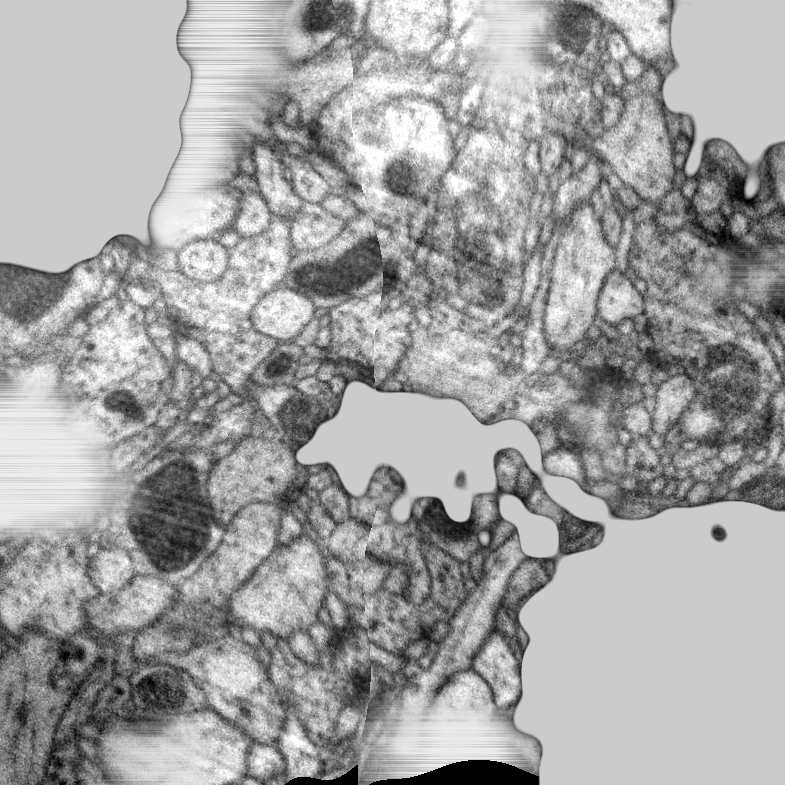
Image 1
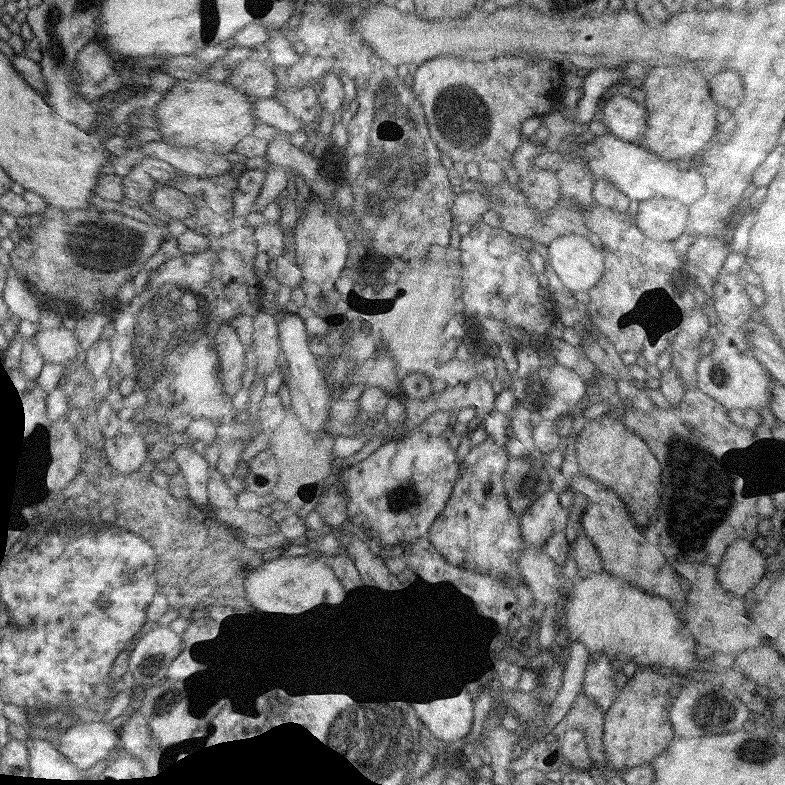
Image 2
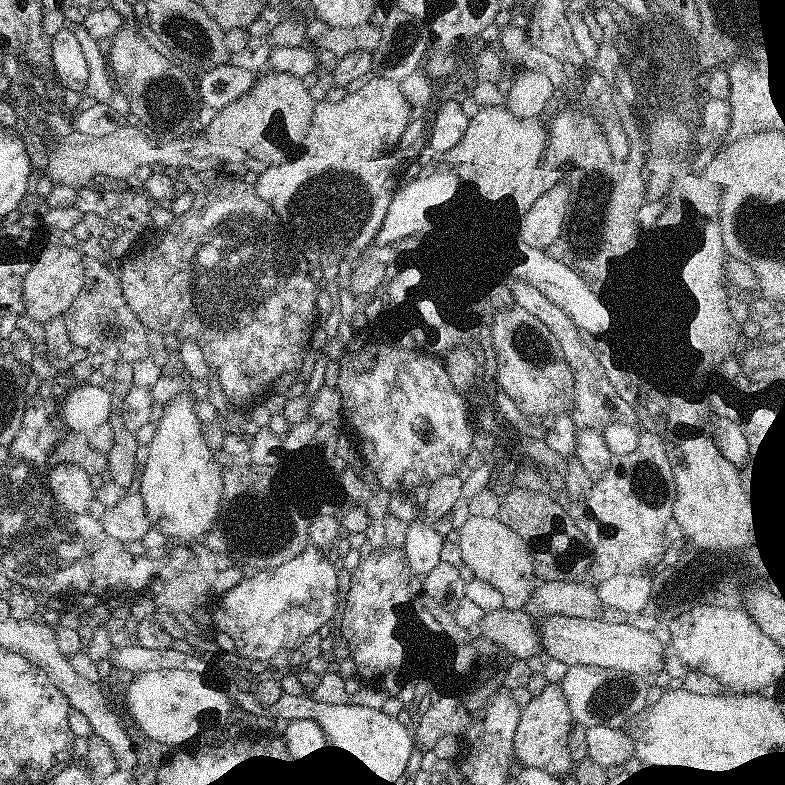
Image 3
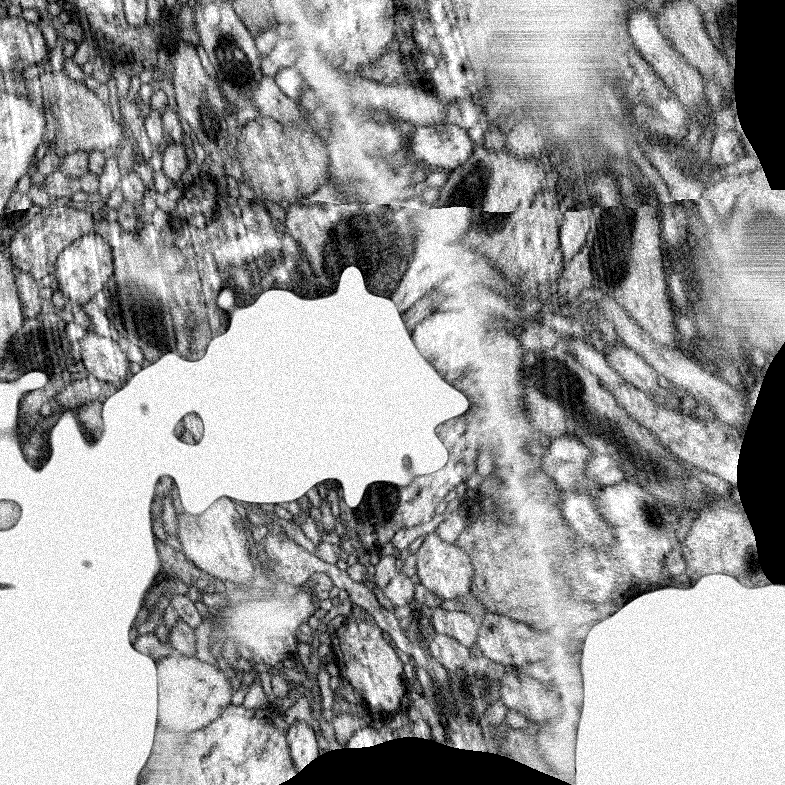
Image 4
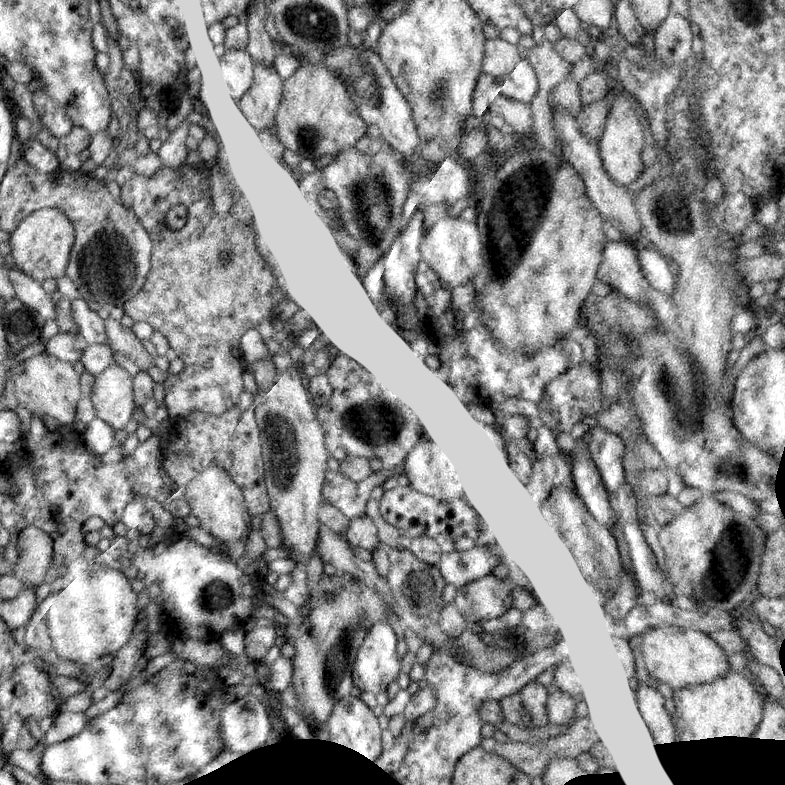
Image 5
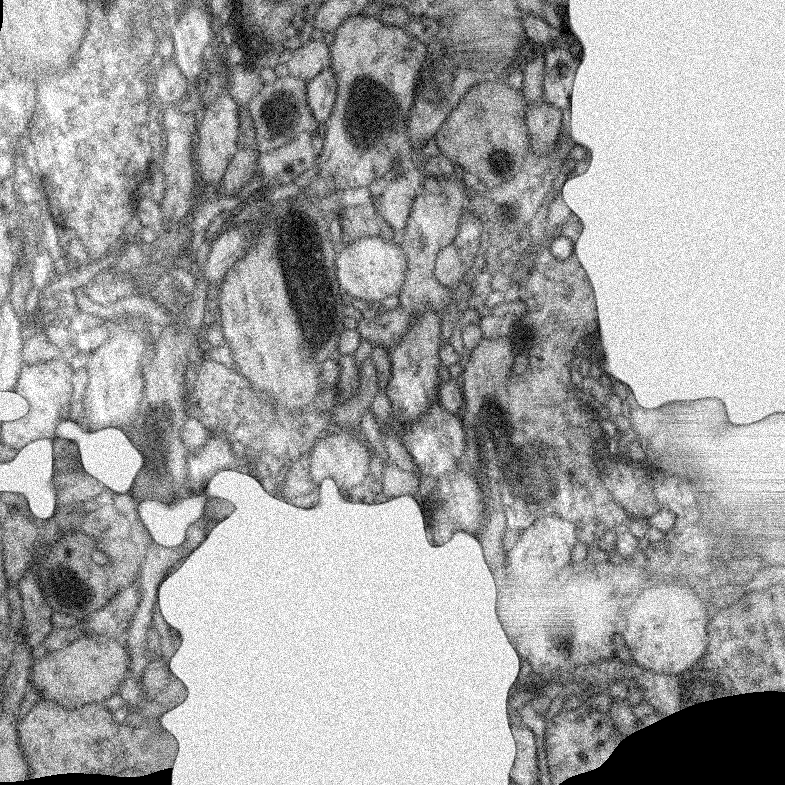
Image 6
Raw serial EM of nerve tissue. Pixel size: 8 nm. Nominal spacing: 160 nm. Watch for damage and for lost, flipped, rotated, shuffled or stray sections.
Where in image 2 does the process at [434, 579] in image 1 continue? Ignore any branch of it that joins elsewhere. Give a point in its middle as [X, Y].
[494, 602]

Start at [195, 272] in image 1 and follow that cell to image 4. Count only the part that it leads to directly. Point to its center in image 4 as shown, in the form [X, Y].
[576, 225]

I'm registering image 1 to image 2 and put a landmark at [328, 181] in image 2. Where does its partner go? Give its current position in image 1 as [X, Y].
[563, 254]

